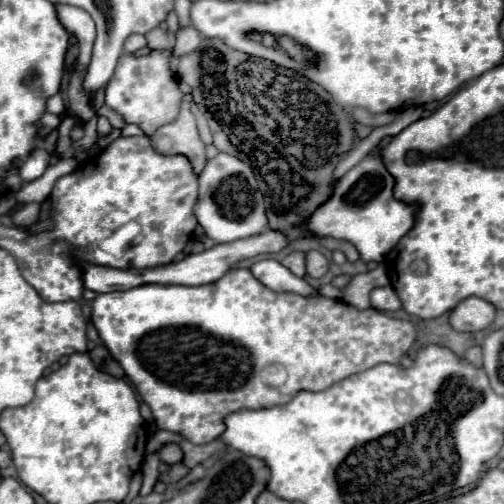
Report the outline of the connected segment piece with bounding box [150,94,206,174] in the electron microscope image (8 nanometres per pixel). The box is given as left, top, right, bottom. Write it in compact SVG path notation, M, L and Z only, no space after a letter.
M184 94L180 112L172 124L160 126L152 136L152 146L160 154L184 154L190 158L194 172L200 174L206 164L206 146L198 136L196 118L190 110L192 96Z

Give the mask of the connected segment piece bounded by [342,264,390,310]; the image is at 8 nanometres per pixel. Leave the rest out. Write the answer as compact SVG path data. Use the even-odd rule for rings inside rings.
M380 264L378 268L364 272L364 274L356 274L352 276L352 280L348 282L348 286L342 290L342 300L346 304L352 304L354 308L366 310L370 308L370 292L378 286L388 286L390 278L386 272L386 266Z

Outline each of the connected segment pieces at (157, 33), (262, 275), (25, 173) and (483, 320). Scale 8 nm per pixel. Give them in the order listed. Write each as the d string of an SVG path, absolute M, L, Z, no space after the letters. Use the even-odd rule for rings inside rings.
M154 28L152 32L146 34L146 40L148 40L148 46L152 50L172 50L174 52L174 42L176 42L176 36L168 30L162 30L162 28Z
M260 260L252 268L254 276L274 292L296 292L300 296L318 296L318 290L312 288L304 278L294 276L278 260Z
M34 148L20 164L20 176L24 182L32 182L40 178L50 164L50 154L44 148Z
M470 296L452 310L450 324L452 324L452 328L456 328L460 332L480 332L490 326L490 322L494 320L494 314L496 314L494 304L490 304L482 298Z

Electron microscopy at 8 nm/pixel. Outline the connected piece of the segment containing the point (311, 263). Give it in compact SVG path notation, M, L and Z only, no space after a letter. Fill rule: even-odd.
M312 250L312 252L306 254L306 270L308 270L308 276L320 278L320 276L324 276L326 270L328 270L328 260L326 260L320 252Z

